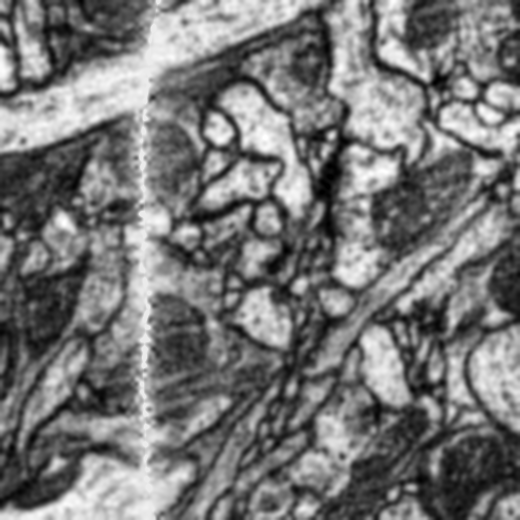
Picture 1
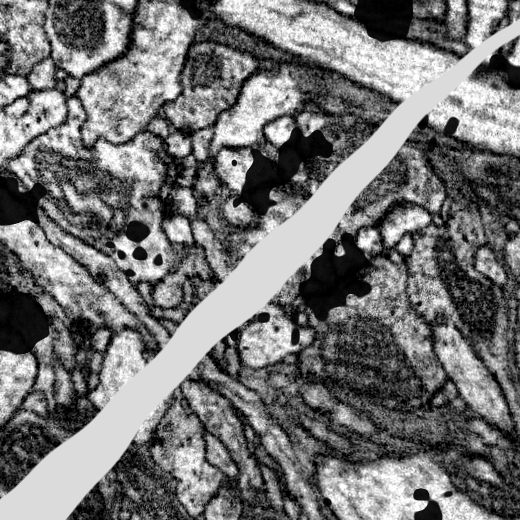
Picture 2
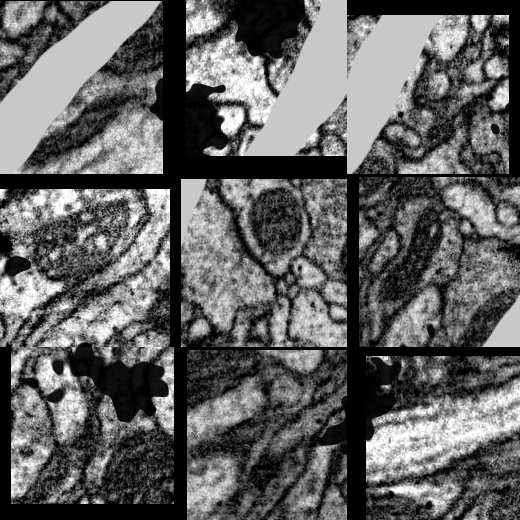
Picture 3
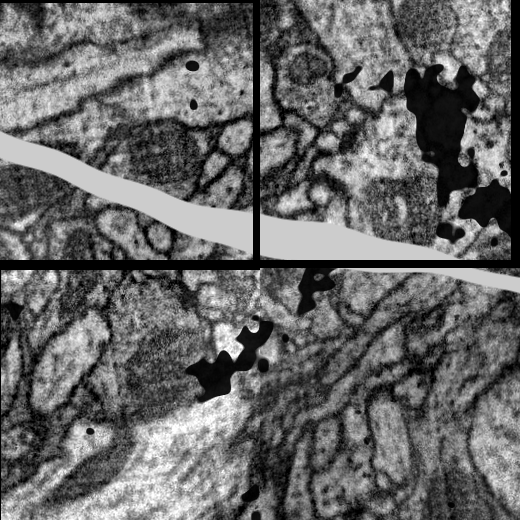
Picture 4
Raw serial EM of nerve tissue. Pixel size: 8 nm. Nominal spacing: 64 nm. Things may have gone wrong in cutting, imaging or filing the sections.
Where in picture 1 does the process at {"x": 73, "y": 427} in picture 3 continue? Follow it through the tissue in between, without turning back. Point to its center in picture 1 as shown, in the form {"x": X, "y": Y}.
{"x": 383, "y": 370}

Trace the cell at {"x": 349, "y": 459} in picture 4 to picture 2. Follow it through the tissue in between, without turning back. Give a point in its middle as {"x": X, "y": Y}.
{"x": 179, "y": 444}

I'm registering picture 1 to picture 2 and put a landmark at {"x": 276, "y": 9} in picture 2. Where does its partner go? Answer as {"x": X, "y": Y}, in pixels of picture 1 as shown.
{"x": 234, "y": 9}

